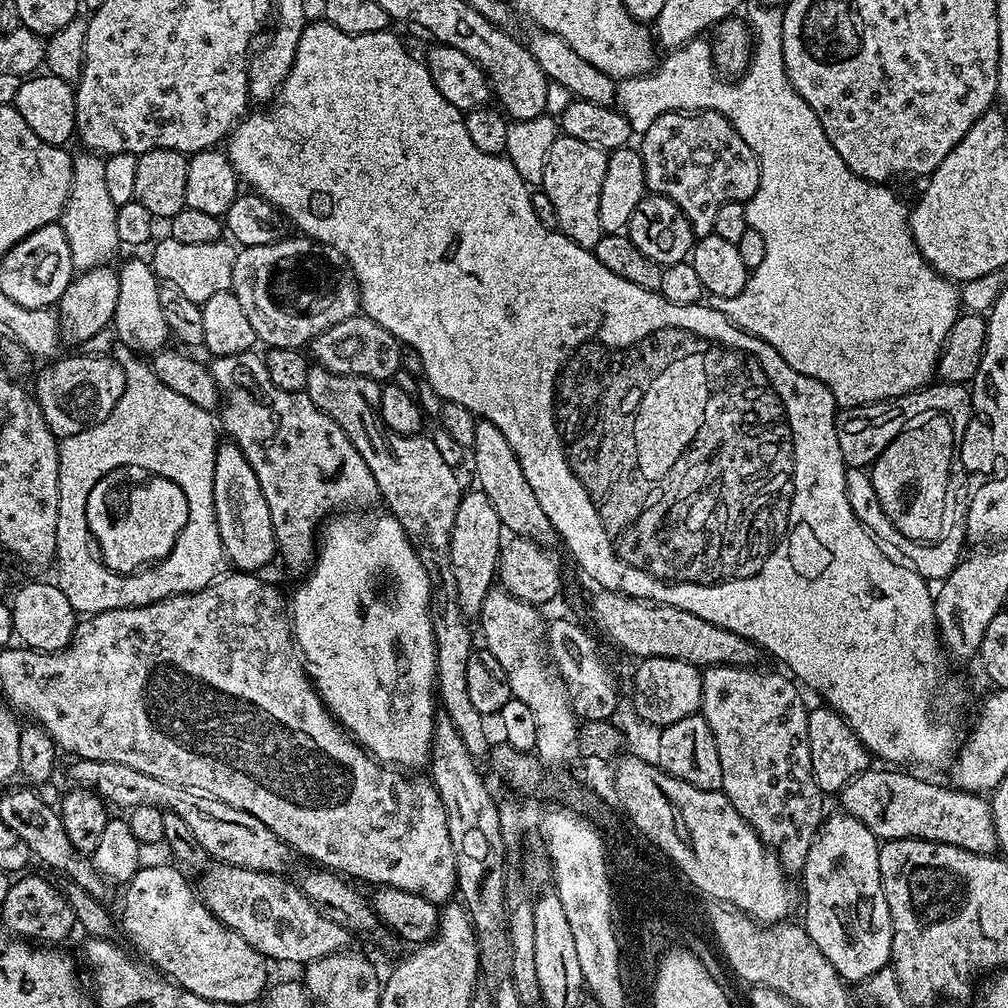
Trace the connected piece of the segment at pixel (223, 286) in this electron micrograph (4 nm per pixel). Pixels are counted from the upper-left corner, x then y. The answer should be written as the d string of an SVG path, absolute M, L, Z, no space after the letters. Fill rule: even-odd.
M171 238L158 240L151 245L153 248L150 263L160 282L182 290L182 294L186 294L186 298L190 298L190 302L199 305L204 304L206 298L210 298L214 294L222 294L231 289L231 274L237 249L227 239L206 242L206 246L194 246L190 242L178 242Z

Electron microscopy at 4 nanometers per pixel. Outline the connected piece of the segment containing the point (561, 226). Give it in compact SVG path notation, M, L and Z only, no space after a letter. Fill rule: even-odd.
M561 134L550 146L550 158L546 158L546 174L542 191L550 198L556 215L556 228L570 237L578 246L595 249L602 235L598 222L598 200L602 198L602 186L606 178L609 153L598 146L578 142Z

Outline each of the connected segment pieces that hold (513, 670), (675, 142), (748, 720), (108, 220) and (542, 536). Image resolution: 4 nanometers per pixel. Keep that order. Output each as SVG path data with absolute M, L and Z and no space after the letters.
M493 586L482 602L478 617L480 632L484 635L483 647L498 658L506 670L513 697L530 706L537 727L534 749L545 765L568 764L580 756L577 740L578 717L565 689L560 673L550 663L546 647L546 620L540 617L541 609L512 597L504 587Z
M667 112L639 140L647 191L676 201L698 238L713 235L714 218L726 202L746 202L760 185L760 159L720 112Z
M733 664L709 667L703 673L700 712L706 718L718 746L724 797L732 803L734 810L738 810L738 814L742 814L742 818L746 818L761 842L774 850L785 873L800 874L804 870L806 854L810 854L810 846L826 815L826 796L814 778L810 758L809 709L804 708L801 689L795 679L789 678L783 671L759 672L758 669L756 666L735 668Z
M80 150L80 153L72 156L70 194L58 222L64 228L73 266L80 272L105 267L111 261L108 259L115 254L116 248L121 247L118 229L114 223L118 200L112 197L112 188L108 185L108 168L104 163L105 157L91 150Z
M477 419L474 446L470 449L472 468L476 471L476 480L479 491L490 498L490 506L494 506L500 519L501 529L510 530L513 537L534 540L540 545L551 545L554 540L552 523L539 504L534 490L530 490L530 482L526 482L526 474L522 474L522 466L518 462L518 454L506 442L506 434L498 430L488 420Z

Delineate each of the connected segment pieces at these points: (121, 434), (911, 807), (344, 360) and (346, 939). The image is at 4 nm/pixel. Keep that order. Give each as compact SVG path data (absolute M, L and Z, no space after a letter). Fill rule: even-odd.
M113 343L110 355L122 366L126 378L118 406L114 406L114 410L110 410L110 414L106 414L106 418L93 428L59 441L58 530L54 557L57 576L54 580L77 614L133 608L152 604L167 596L197 592L215 582L221 575L220 567L226 564L214 510L218 424L213 413L202 410L202 406L194 406L190 398L182 398L182 394L170 390L170 386L154 374L151 363L126 345ZM120 460L148 464L148 468L156 468L156 471L164 472L164 476L180 480L191 501L192 520L188 520L188 532L184 532L176 551L154 574L140 576L140 580L124 580L118 578L118 574L98 574L90 570L94 538L86 534L84 528L84 496L88 496L88 488L94 488L100 472L108 472L108 468L112 468L112 464L120 464Z
M888 766L869 767L840 789L839 807L858 818L858 822L862 822L866 830L873 832L881 842L929 840L935 844L958 846L980 856L991 856L997 851L992 805L983 795L961 792L955 786L943 788L940 784L919 780L908 772L911 771L893 770Z
M357 314L337 325L330 326L310 343L310 356L319 367L330 370L334 374L361 376L377 382L388 382L392 376L401 371L400 354L402 345L390 330L378 326L370 317Z
M219 862L198 884L204 905L228 928L238 933L250 946L260 952L261 957L285 960L288 964L307 966L335 952L343 952L354 940L338 922L330 922L306 898L306 894L295 883L287 884L283 875L275 872L259 872Z

